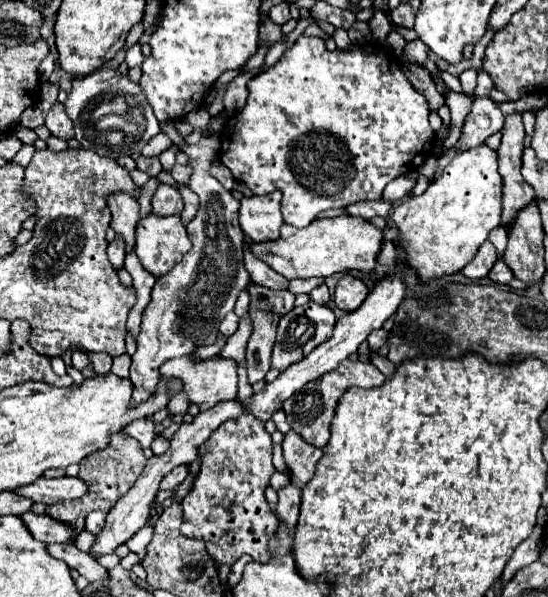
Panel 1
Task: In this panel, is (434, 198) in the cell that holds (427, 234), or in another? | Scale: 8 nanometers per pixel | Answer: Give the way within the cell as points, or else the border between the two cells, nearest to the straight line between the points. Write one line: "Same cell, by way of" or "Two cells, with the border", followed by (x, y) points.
Same cell, by way of (429, 215)

